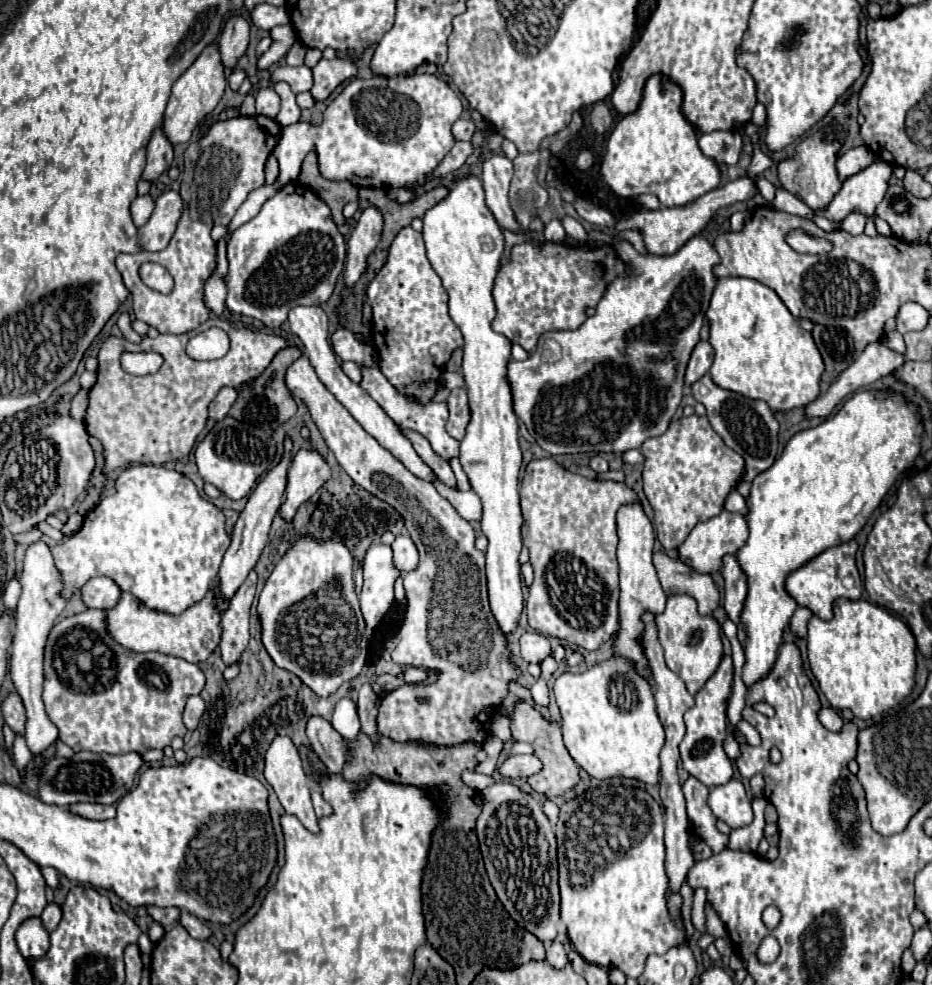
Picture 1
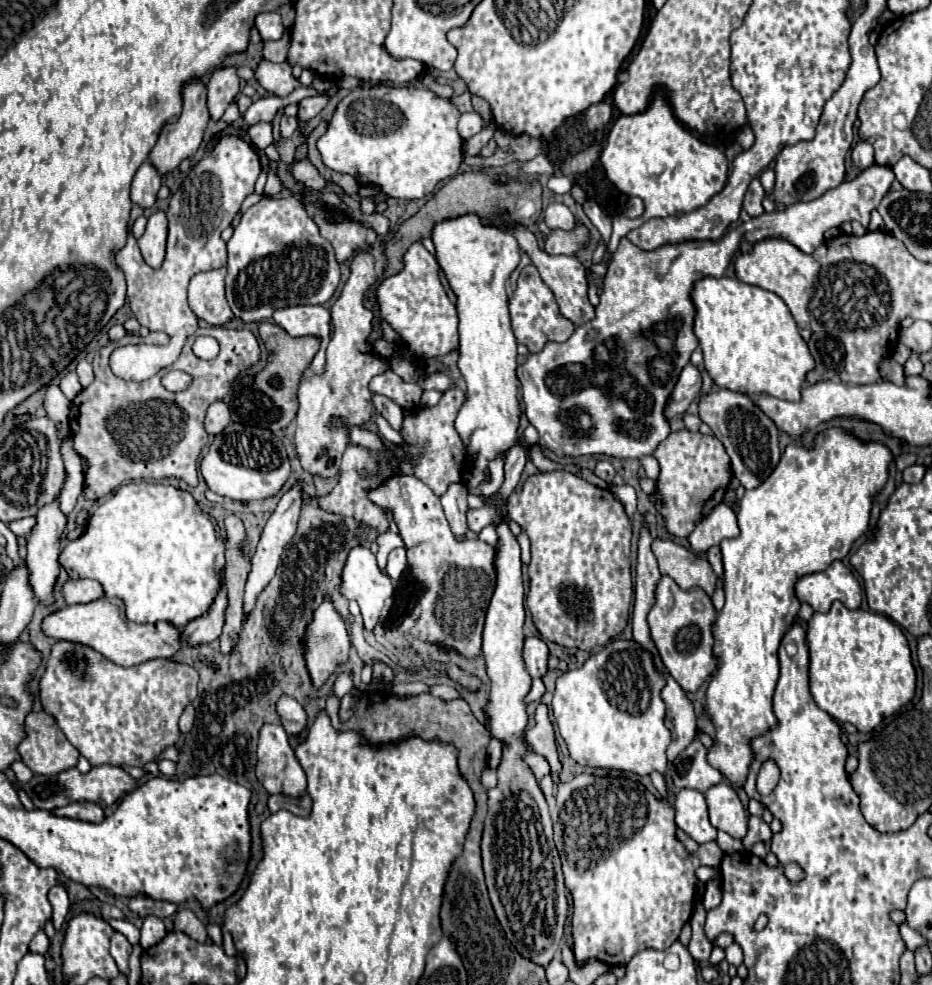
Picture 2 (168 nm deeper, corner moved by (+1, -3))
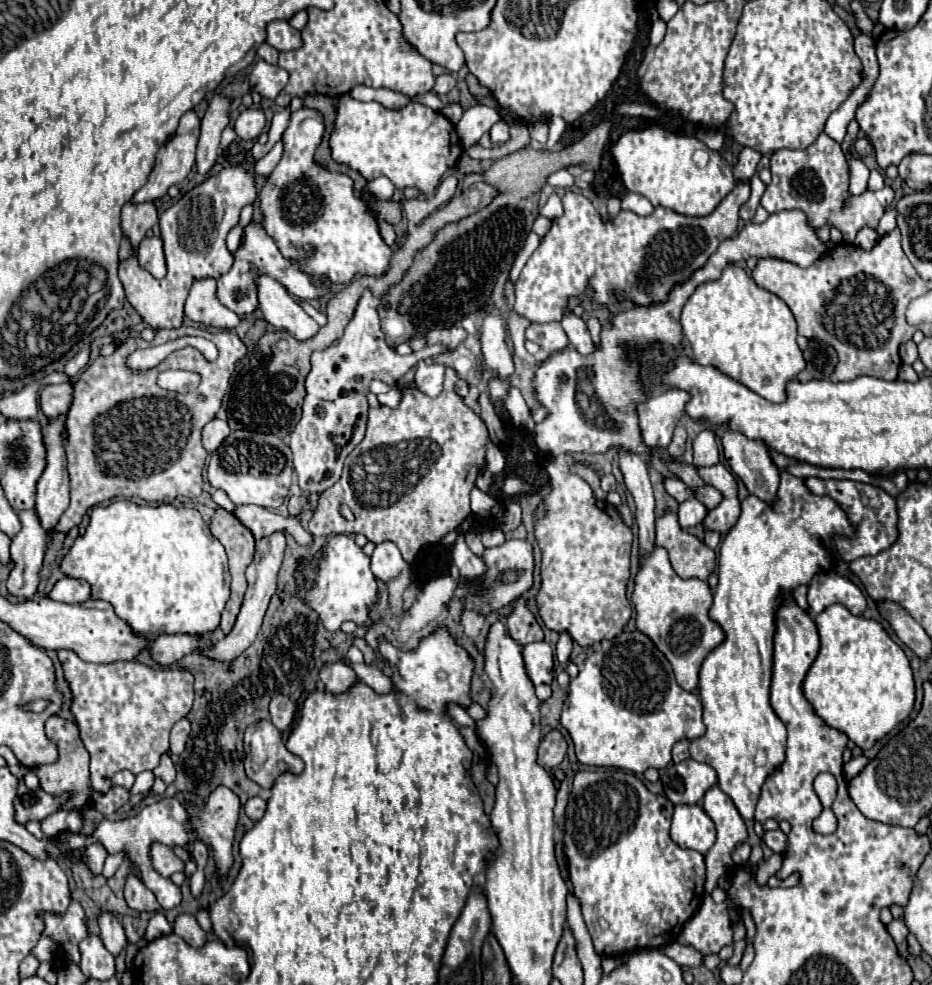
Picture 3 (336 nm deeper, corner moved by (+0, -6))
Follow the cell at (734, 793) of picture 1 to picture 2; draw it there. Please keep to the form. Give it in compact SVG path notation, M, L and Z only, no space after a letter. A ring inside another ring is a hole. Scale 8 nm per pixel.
M720 782L704 796L708 802L712 826L728 832L732 838L744 838L748 830L748 812L742 806L736 790L728 782Z

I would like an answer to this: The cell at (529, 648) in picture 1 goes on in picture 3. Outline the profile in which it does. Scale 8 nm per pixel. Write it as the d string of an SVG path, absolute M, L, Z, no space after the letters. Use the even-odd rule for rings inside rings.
M545 641L529 643L523 647L525 671L533 685L553 681L553 649Z

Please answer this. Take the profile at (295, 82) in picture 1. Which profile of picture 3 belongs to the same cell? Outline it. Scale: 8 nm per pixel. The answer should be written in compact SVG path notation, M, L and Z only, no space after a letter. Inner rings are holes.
M259 59L249 75L249 83L251 91L257 91L267 99L275 99L281 93L281 89L287 85L287 71Z

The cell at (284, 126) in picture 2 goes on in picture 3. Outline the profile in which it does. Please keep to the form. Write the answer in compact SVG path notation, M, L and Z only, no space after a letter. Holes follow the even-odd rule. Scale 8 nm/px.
M279 141L279 143L275 143L275 147L263 157L263 159L259 159L257 163L255 163L255 175L259 175L259 177L269 177L271 175L271 171L273 171L273 167L279 163L279 159L281 159L281 151L283 151L283 143Z

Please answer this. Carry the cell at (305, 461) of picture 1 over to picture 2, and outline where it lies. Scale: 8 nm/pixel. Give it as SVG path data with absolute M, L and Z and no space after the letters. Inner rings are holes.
M298 480L294 482L294 486L284 492L284 496L280 498L276 510L272 512L272 516L268 518L264 530L262 530L262 536L260 536L260 542L258 542L258 548L254 552L254 558L252 558L252 572L248 576L248 582L246 582L246 594L244 594L244 610L246 614L254 608L254 602L256 602L256 596L266 588L266 584L272 580L272 576L276 574L276 568L278 568L278 562L280 562L280 554L284 550L284 546L292 540L292 536L296 534L296 524L298 524L298 518L300 518L300 510L302 510L302 486L304 482Z

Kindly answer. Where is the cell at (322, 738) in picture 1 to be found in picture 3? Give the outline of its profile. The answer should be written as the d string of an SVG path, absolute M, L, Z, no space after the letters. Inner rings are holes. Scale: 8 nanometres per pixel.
M277 695L269 703L269 713L271 713L271 723L279 731L285 731L293 723L295 703L289 697L285 697L285 695Z

